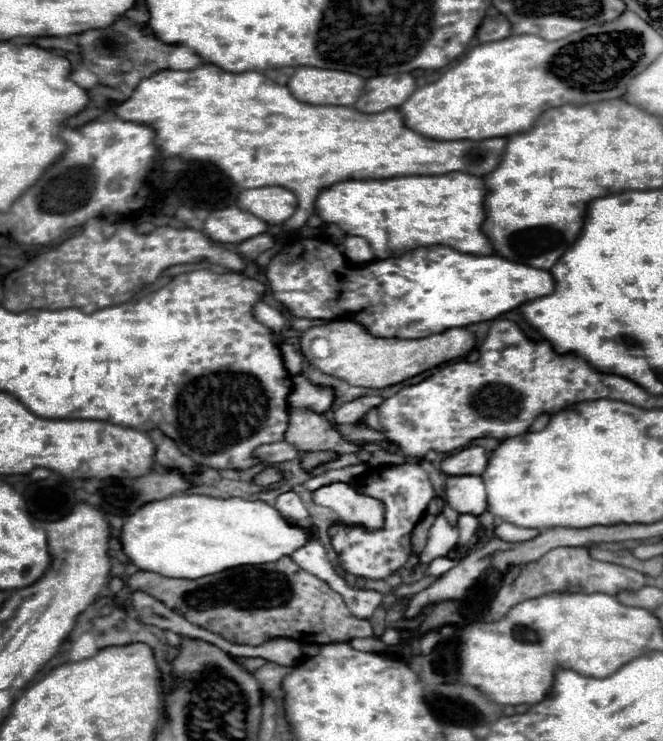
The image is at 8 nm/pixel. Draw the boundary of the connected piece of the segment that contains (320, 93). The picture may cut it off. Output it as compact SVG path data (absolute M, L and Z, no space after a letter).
M298 66L288 80L288 90L300 102L352 106L364 90L364 78L342 70Z

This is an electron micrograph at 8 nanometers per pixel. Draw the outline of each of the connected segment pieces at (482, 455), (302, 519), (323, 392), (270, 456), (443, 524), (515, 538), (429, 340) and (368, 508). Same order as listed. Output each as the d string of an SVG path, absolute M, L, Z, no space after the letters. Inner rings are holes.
M470 446L456 454L450 454L442 462L442 470L446 474L482 474L488 466L488 452L482 446Z
M290 490L290 492L280 494L274 506L282 512L282 516L286 516L286 520L290 520L290 524L306 524L306 526L312 526L310 524L312 522L310 520L310 514L304 508L304 504L302 504L302 500L300 500L300 496L296 492Z
M294 376L294 392L288 396L292 408L310 408L314 412L328 412L332 404L332 392L328 388L314 386L304 376Z
M286 440L282 442L274 442L274 444L266 444L266 446L260 446L256 450L256 456L260 456L264 462L268 464L280 464L280 462L286 462L286 460L292 460L292 458L298 458L300 452L288 444Z
M444 514L436 516L436 522L430 528L428 544L424 552L418 556L418 566L430 564L438 556L446 556L448 550L458 542L458 528L446 520Z
M502 522L500 526L496 526L494 530L494 536L506 540L506 542L524 542L524 540L530 540L538 534L538 530L530 530L530 528L518 528L514 524L508 524L508 522Z
M332 320L326 326L308 328L302 338L302 354L310 364L320 368L326 374L338 376L346 380L352 386L366 386L366 388L388 388L394 384L400 384L404 380L410 380L430 368L436 368L444 362L464 358L476 344L474 332L468 328L450 328L446 332L418 338L418 340L402 340L402 338L378 338L372 336L364 326L360 326L354 320ZM316 340L326 340L328 354L324 358L318 358L312 354L312 344Z
M332 482L312 492L312 500L340 514L350 526L362 526L368 532L384 528L386 506L382 500L358 492L348 482Z

